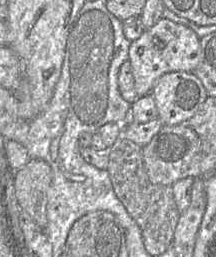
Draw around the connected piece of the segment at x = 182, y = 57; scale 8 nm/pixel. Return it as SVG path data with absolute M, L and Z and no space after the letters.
M161 17L129 45L129 61L138 97L151 93L157 80L169 72L193 72L200 61L200 38L189 27Z

